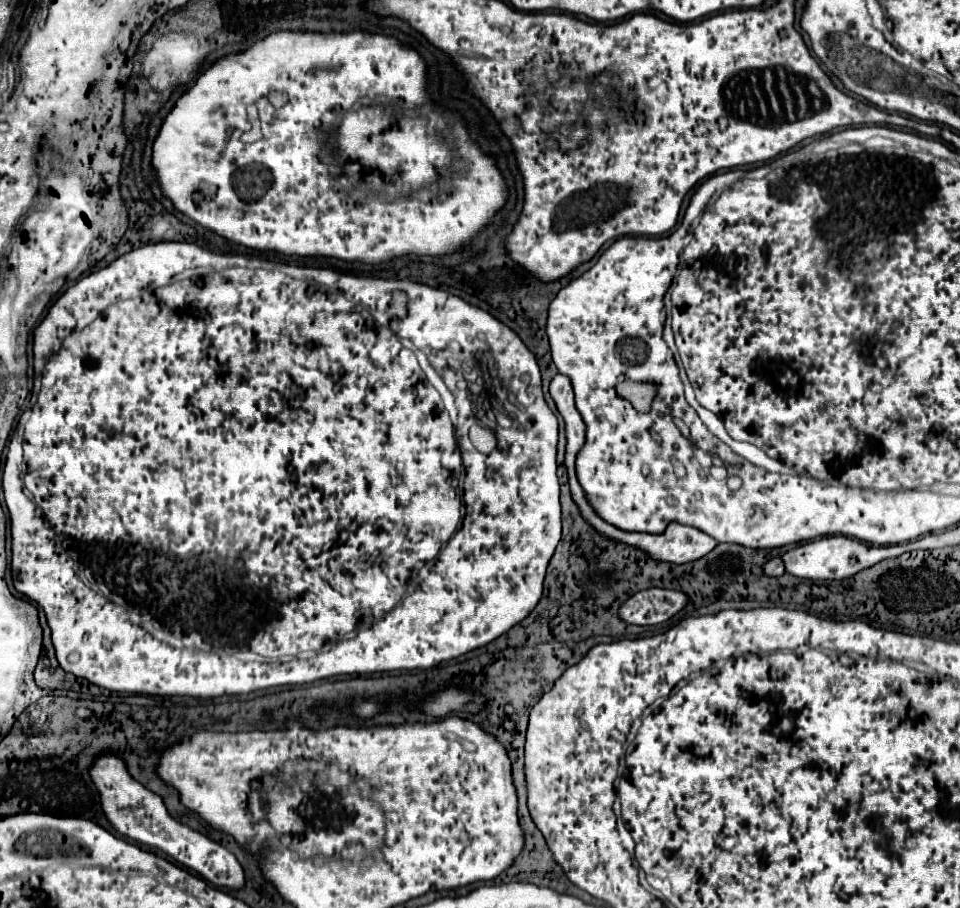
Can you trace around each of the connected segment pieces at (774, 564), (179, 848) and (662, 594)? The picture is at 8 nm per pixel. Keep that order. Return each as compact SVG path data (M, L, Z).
M771 558L763 564L763 572L767 576L781 576L785 570L783 570L783 564L781 564L781 558Z
M115 754L97 756L97 760L93 762L93 768L91 768L91 778L101 794L101 806L105 810L107 820L113 824L113 828L121 836L127 836L129 840L133 840L141 846L163 850L173 860L195 870L207 882L219 886L219 888L241 888L245 884L243 868L237 862L237 858L229 850L219 846L217 842L209 840L207 836L173 820L169 816L163 800L129 776L125 762L119 756L115 756Z
M647 588L619 606L619 618L627 624L655 626L669 620L687 604L687 596L677 590Z

